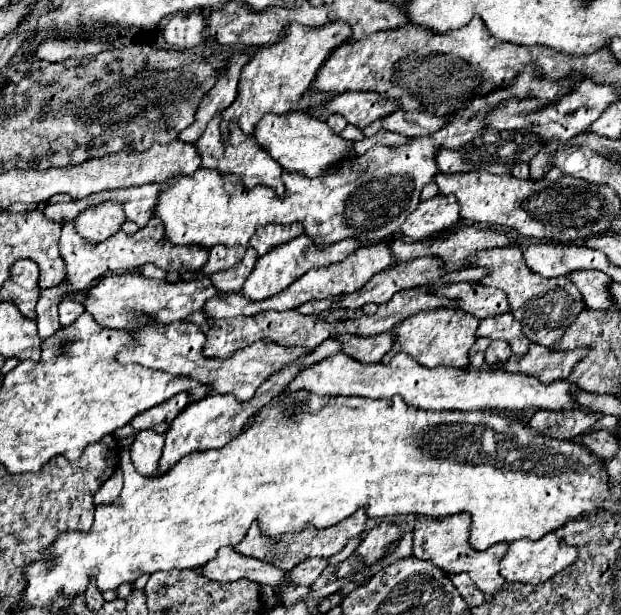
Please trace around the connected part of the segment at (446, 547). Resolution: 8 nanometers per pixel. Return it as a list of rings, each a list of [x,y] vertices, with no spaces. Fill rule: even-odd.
[[[465,512],[455,514],[455,516],[445,516],[441,520],[425,520],[421,518],[415,524],[413,530],[413,556],[417,558],[427,558],[431,560],[437,568],[441,568],[445,574],[459,574],[459,572],[467,572],[473,580],[473,584],[485,592],[485,594],[495,594],[499,588],[503,588],[505,580],[499,574],[499,560],[503,558],[503,554],[507,552],[509,544],[507,542],[499,542],[493,544],[491,548],[479,552],[475,548],[471,548],[467,544],[467,536],[469,536],[469,528],[471,528],[471,516],[467,516]]]

